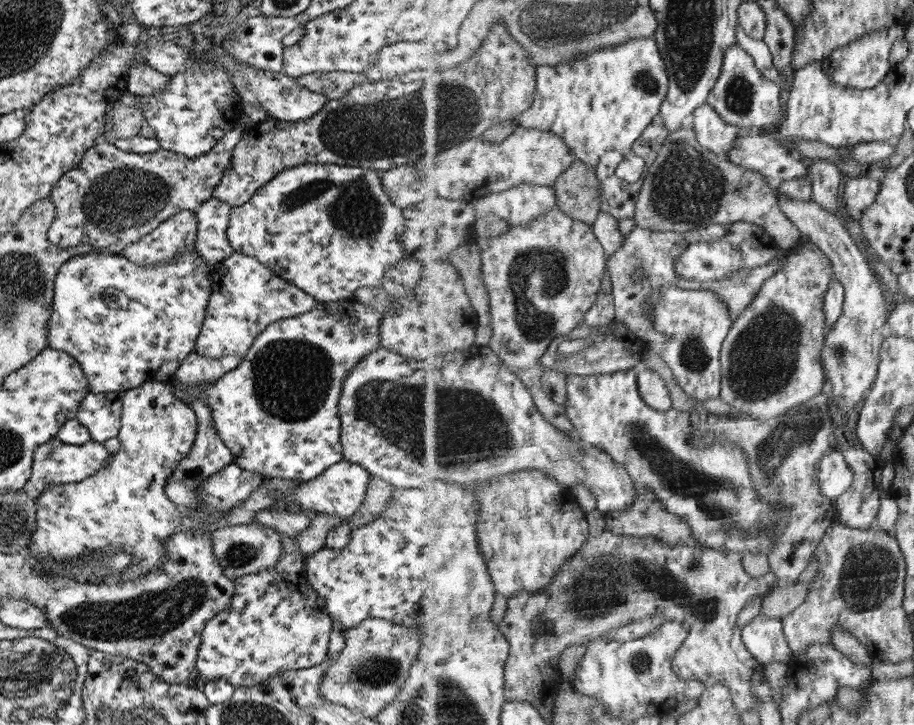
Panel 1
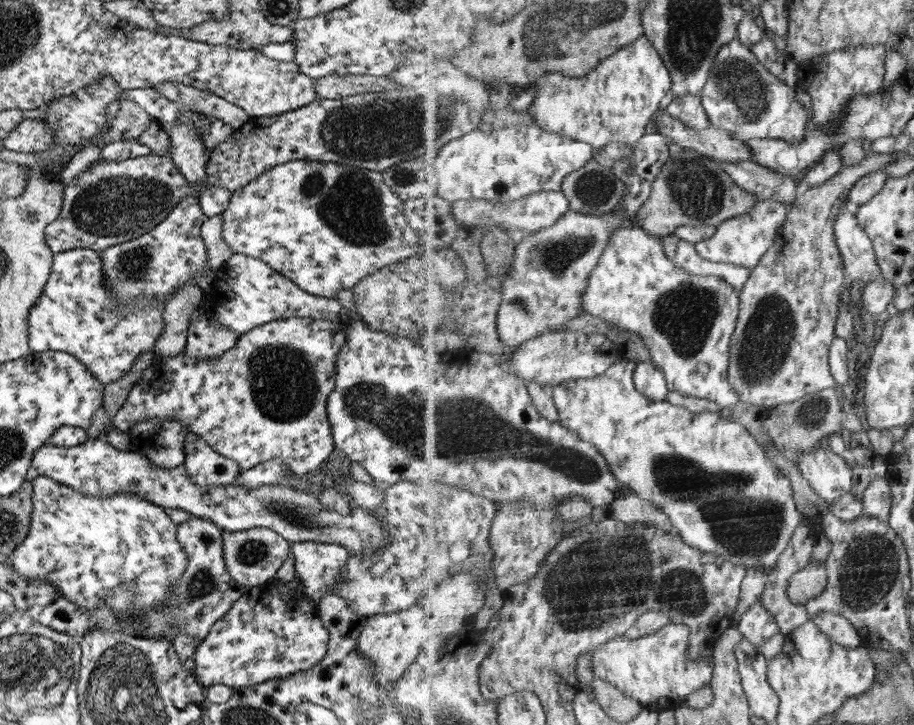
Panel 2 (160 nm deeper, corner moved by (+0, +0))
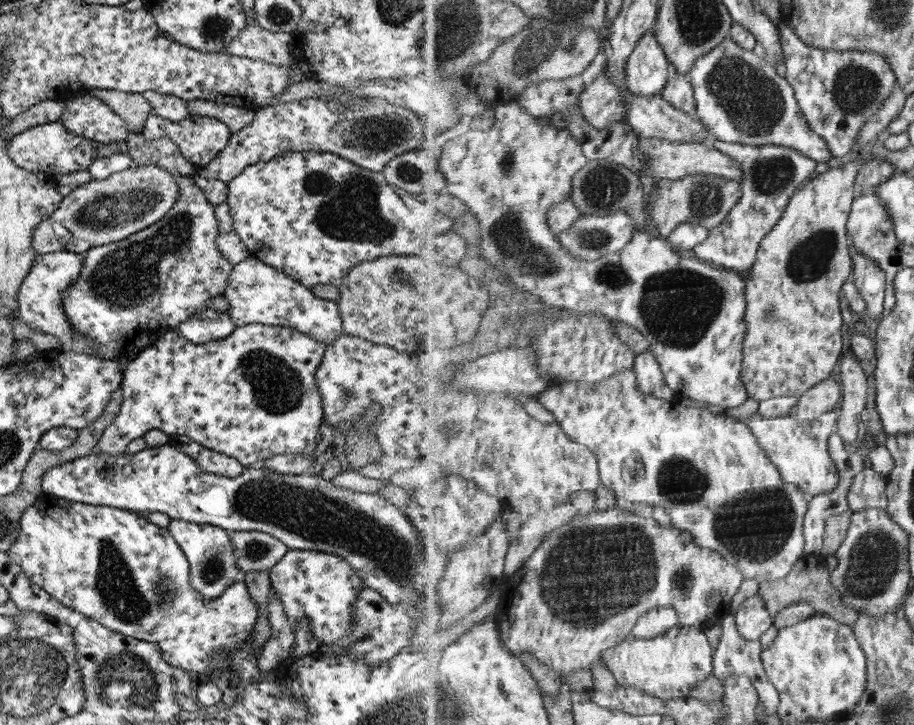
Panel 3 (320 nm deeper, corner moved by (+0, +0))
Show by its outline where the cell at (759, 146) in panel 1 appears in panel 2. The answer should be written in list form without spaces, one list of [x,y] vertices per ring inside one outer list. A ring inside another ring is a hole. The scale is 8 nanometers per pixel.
[[[664,107],[656,116],[656,126],[659,133],[669,137],[671,143],[677,143],[684,150],[692,150],[719,162],[756,162],[751,147],[745,145],[746,140],[735,138],[731,132],[713,126],[705,132],[691,128]]]

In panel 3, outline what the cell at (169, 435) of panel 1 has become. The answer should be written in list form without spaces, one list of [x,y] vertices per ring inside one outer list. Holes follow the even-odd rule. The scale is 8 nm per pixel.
[[[40,494],[36,501],[29,505],[22,513],[18,522],[18,535],[6,550],[6,556],[19,566],[19,570],[33,584],[40,586],[49,596],[58,600],[63,606],[74,610],[75,612],[84,614],[87,618],[96,620],[105,628],[113,630],[119,634],[124,634],[131,638],[141,639],[145,642],[155,643],[160,650],[161,658],[168,663],[169,666],[176,666],[185,672],[203,676],[206,679],[209,674],[217,674],[217,676],[225,676],[231,684],[231,672],[234,668],[228,661],[228,652],[239,648],[240,644],[250,636],[252,626],[257,618],[256,604],[249,598],[249,593],[242,581],[230,584],[225,590],[221,591],[215,598],[205,600],[195,589],[190,587],[189,566],[185,559],[185,554],[174,541],[174,538],[168,533],[166,527],[159,527],[148,521],[140,514],[131,510],[118,509],[103,505],[90,505],[81,502],[67,501],[49,494]]]

